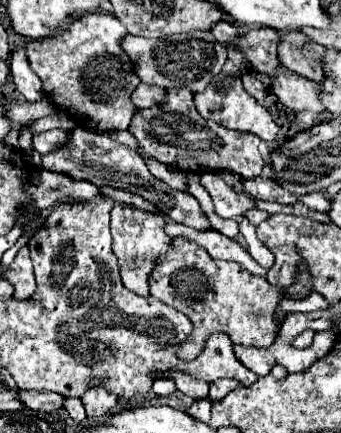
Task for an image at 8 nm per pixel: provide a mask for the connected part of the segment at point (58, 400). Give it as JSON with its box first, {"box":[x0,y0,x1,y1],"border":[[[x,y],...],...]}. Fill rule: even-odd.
{"box":[19,390,65,412],"border":[[[37,390],[37,392],[19,392],[19,400],[23,400],[23,404],[31,410],[45,410],[45,412],[55,412],[59,408],[63,408],[65,396],[57,394],[57,392],[47,392],[47,390]]]}

